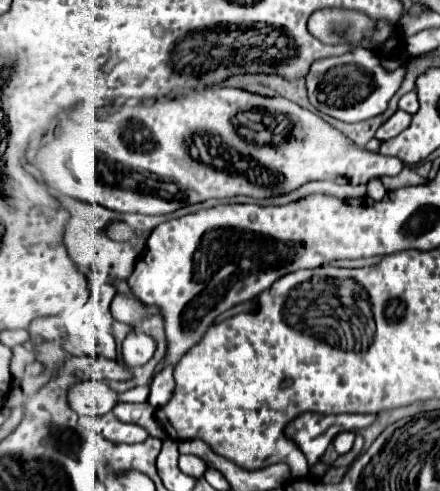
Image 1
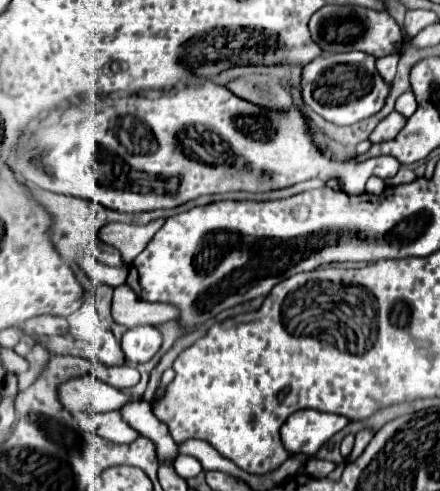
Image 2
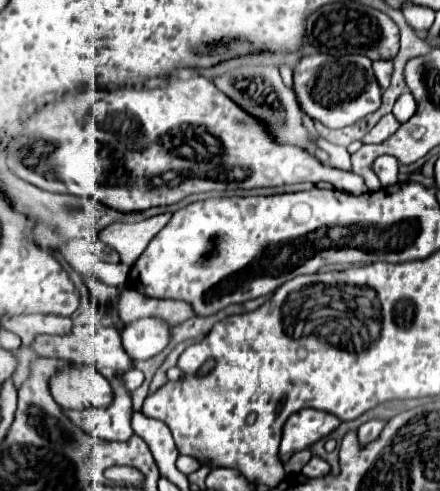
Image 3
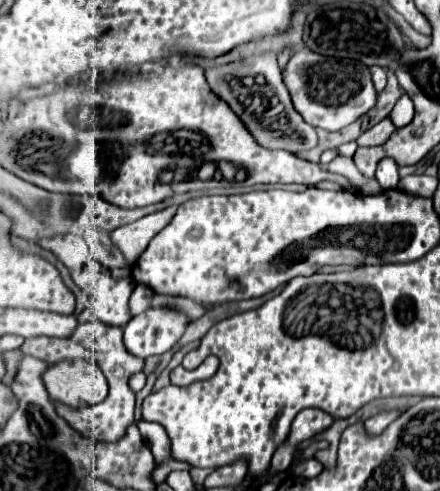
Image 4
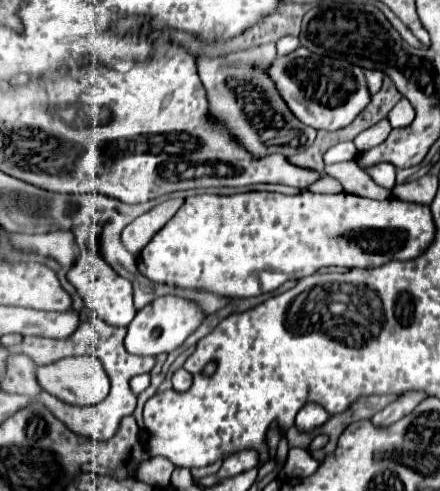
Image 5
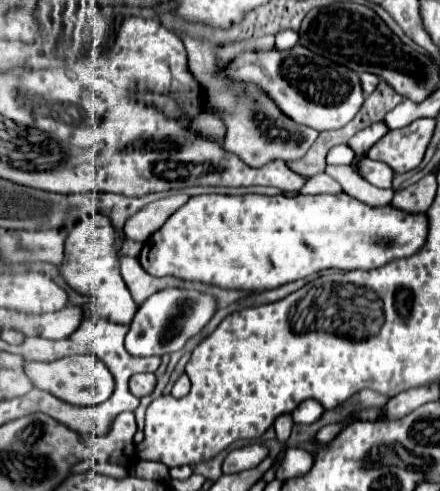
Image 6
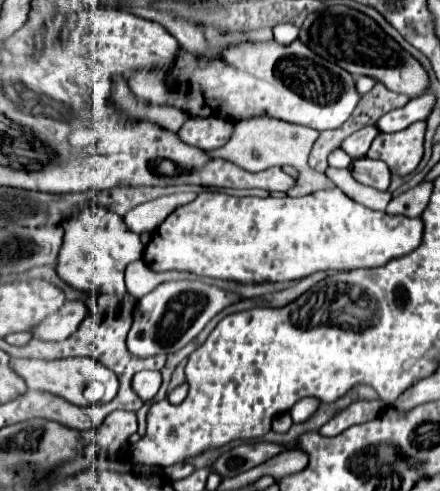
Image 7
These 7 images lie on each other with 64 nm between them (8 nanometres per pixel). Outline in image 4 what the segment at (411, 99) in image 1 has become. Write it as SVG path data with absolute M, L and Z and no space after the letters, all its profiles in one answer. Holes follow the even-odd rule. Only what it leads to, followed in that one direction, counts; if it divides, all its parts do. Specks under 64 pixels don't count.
M404 94L404 96L396 102L394 110L390 112L390 118L392 118L392 122L396 124L396 128L400 128L400 126L406 126L406 124L412 120L414 113L412 100Z

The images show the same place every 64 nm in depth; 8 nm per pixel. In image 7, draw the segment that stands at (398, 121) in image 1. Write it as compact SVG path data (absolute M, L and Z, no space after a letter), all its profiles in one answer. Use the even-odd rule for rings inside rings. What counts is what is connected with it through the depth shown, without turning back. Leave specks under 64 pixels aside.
M364 126L360 128L358 132L354 132L352 136L348 136L344 142L342 142L342 148L356 160L356 158L362 158L366 156L372 140L380 134L380 130L376 126Z

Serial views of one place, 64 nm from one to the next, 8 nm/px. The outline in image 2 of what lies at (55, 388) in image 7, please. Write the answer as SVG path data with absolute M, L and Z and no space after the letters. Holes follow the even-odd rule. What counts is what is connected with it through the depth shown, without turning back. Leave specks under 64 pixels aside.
M80 376L68 380L58 388L58 394L62 406L72 414L108 412L108 410L118 410L132 400L142 400L142 396L128 396L118 388L98 380L96 376Z

